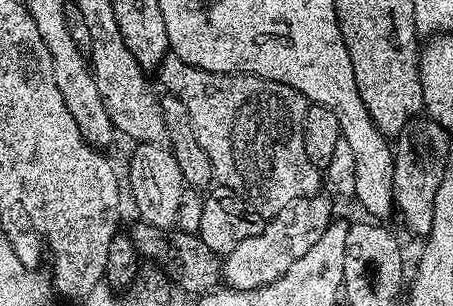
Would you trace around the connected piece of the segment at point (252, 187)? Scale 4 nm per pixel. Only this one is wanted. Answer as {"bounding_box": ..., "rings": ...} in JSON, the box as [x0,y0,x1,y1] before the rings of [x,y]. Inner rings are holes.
{"bounding_box":[159,55,323,218],"rings":[[[172,55],[162,61],[159,76],[168,96],[183,99],[183,107],[187,107],[191,115],[195,139],[199,139],[199,147],[203,147],[203,151],[207,151],[207,159],[211,159],[216,184],[242,197],[262,218],[274,217],[300,197],[314,196],[320,190],[317,188],[323,185],[322,170],[307,159],[307,147],[303,143],[303,123],[311,102],[295,91],[295,87],[263,79],[254,73],[203,71]]]}

